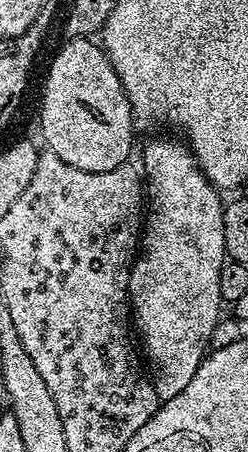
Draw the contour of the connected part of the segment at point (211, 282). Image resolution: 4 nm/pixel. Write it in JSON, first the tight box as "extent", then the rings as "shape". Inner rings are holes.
{"extent":[129,140,227,402],"shape":[[[181,140],[151,143],[145,150],[143,178],[147,183],[147,213],[143,218],[139,253],[129,271],[129,301],[136,329],[137,326],[141,329],[141,338],[145,341],[144,357],[151,371],[153,387],[158,399],[166,402],[179,396],[179,392],[191,384],[191,376],[195,376],[201,359],[207,353],[212,329],[223,314],[223,303],[219,296],[219,272],[227,261],[223,199],[217,187],[205,179],[192,151]]]}

